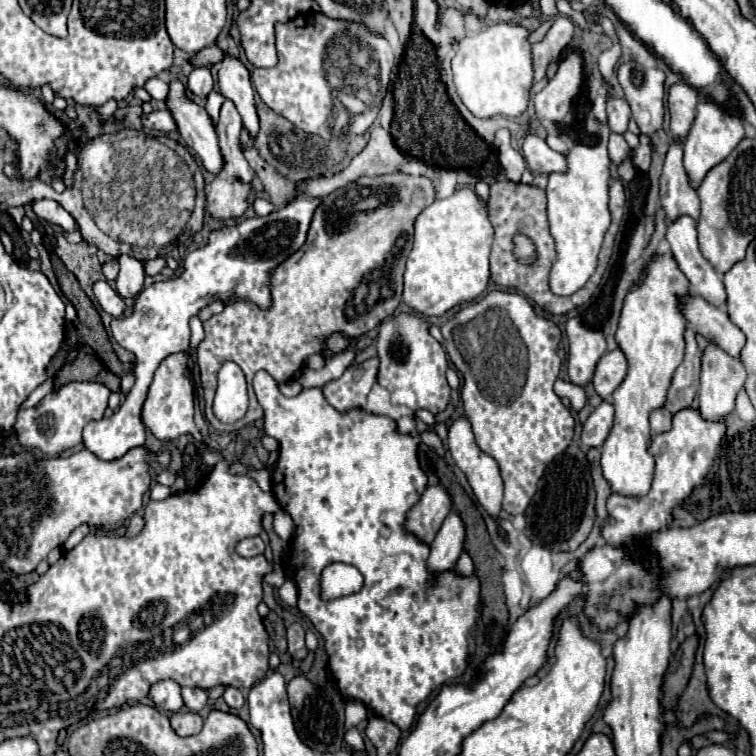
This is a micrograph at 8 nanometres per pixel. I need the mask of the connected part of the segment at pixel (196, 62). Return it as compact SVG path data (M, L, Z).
M216 44L200 50L198 54L192 56L192 66L212 66L212 64L218 64L220 60L224 58L224 50L220 50Z

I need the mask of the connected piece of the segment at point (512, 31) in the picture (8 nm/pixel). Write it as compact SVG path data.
M494 24L468 34L452 58L452 74L460 100L476 118L518 118L528 108L534 74L528 30L516 24Z

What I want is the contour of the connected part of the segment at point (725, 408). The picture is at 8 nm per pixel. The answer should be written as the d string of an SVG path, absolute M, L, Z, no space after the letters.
M710 344L702 356L702 376L700 376L700 392L698 392L700 416L710 422L728 422L730 414L734 412L736 394L744 388L744 382L746 382L746 370L742 362L724 354L722 350L716 350L716 346Z

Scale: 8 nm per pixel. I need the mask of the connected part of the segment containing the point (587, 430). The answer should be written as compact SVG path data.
M602 402L586 420L582 430L582 444L588 448L600 448L610 434L614 418L614 406L610 402Z

